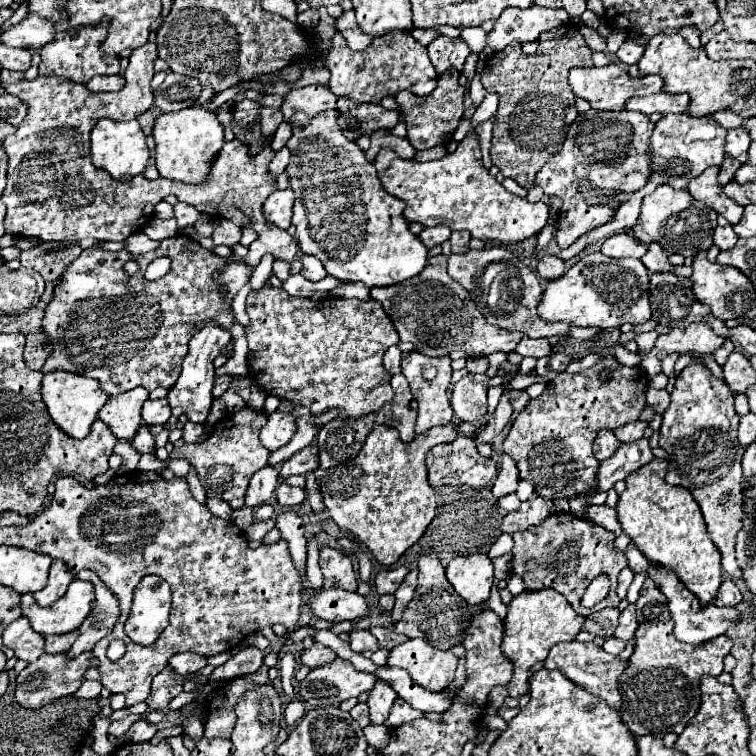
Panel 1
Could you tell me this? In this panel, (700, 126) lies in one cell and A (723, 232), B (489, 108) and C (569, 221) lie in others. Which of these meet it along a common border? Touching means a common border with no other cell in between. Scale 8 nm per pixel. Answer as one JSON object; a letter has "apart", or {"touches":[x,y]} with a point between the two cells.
{"A":"apart","B":"apart","C":{"touches":[650,156]}}

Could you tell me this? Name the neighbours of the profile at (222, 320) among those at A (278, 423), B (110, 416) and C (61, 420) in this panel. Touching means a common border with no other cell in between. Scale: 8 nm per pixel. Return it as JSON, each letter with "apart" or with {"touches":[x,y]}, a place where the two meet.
{"A":"apart","B":{"touches":[129,390]},"C":{"touches":[81,375]}}

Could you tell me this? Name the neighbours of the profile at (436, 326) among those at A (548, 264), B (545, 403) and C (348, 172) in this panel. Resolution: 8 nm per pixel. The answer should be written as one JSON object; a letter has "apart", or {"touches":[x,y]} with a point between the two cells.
{"A":"apart","B":"apart","C":{"touches":[404,279]}}

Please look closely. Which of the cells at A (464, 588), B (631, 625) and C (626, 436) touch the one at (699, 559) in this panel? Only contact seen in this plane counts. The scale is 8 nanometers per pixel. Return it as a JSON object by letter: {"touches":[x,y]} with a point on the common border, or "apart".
{"A":"apart","B":"apart","C":"apart"}

